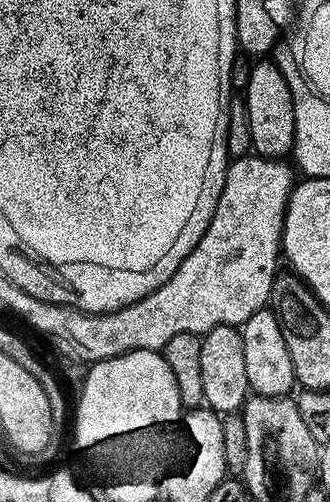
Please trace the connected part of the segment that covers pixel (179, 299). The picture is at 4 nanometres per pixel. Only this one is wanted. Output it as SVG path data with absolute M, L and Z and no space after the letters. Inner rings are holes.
M247 154L233 159L228 166L226 182L222 186L221 197L217 208L210 218L208 229L194 246L194 250L178 266L178 270L166 283L146 298L134 302L117 312L90 314L79 312L66 306L58 306L50 302L40 302L38 298L27 297L26 304L44 312L28 312L24 320L36 332L48 336L48 340L60 352L73 356L76 360L85 360L91 366L97 360L109 360L127 352L147 350L154 352L163 350L166 342L174 338L174 334L194 334L214 330L218 326L242 326L250 318L250 314L261 311L269 303L272 294L272 283L278 271L276 256L281 255L280 239L284 229L284 215L288 209L288 200L292 197L294 168L291 163L280 158L269 158Z

